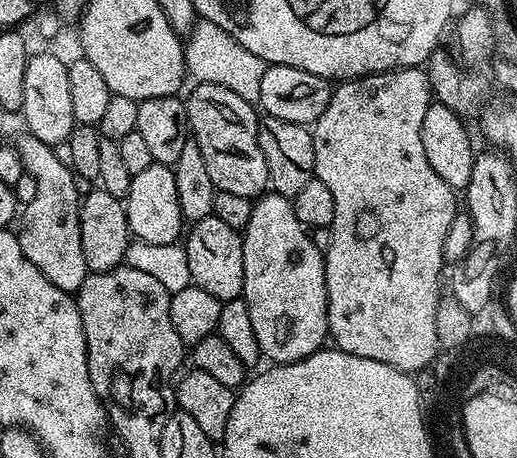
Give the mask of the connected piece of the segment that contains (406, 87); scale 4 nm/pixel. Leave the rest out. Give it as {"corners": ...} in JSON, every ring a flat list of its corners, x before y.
{"corners":[[403,68,400,70,385,70,383,74,366,74,362,78,352,78,343,81,341,84,333,87,330,103,328,108,324,108,324,112,318,117,317,122,313,123,312,133,314,136,314,173,318,179,324,184,328,184,328,188,332,191,332,200,336,200,336,212,334,213,334,222,328,227,328,235,330,234,330,243,324,246,324,261,326,263,326,299,328,300,328,324,330,329,328,331,329,337,334,338,333,345,337,349,343,350,345,354,352,356,360,356,364,360,376,360,388,364,394,370,400,370,403,374,411,376,417,375,417,370,422,370,430,361,432,363,439,357,438,337,436,336,436,308,438,307,438,300,440,291,438,285,442,282,442,266,444,267,444,259,442,253,444,252,444,240,448,240,448,228,452,228,452,220,456,213,454,207,454,198,456,198,455,191,450,189,448,184,444,184,444,180,440,180,440,176,436,176,432,164,428,164,428,156,424,156,424,144,422,143,422,125,424,124,424,112,428,112,428,108,432,104,432,91,430,89,430,77,427,76,425,69,422,68]]}

